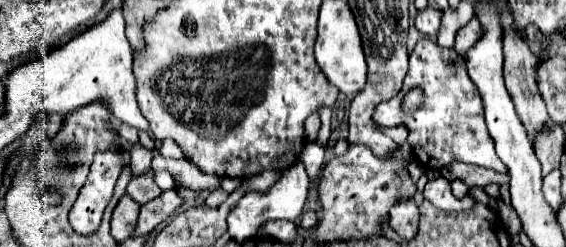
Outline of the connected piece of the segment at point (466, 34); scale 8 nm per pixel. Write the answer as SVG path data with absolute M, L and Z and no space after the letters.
M474 17L468 25L465 25L458 31L458 37L455 38L454 49L458 51L458 55L464 56L482 34L482 25L480 21L476 21L476 17Z

